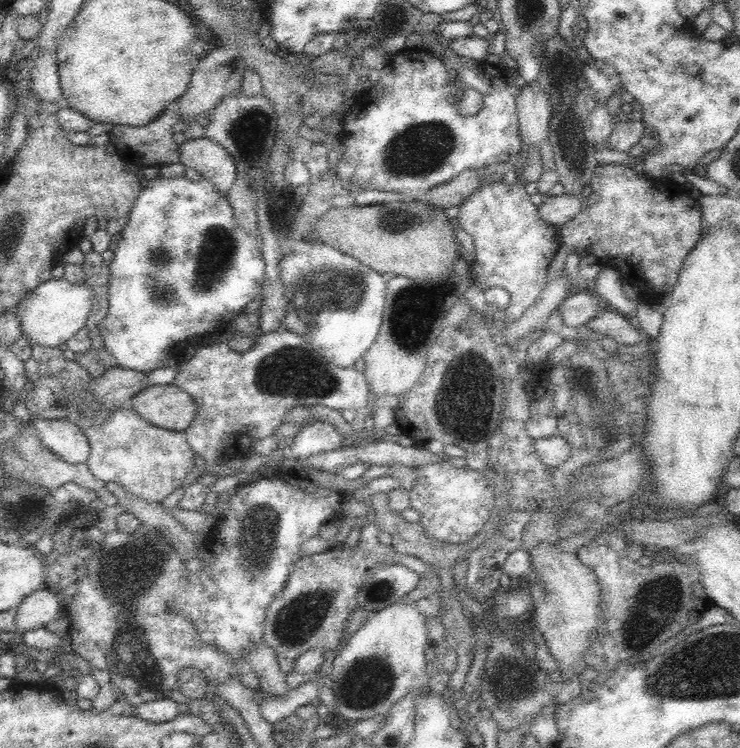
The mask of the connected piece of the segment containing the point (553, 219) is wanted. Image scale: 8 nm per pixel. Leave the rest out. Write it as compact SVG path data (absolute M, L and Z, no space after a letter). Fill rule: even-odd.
M585 194L545 196L538 207L540 218L550 226L561 228L572 220L583 207Z

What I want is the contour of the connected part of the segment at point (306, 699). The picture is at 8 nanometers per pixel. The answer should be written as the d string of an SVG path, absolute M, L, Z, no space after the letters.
M322 667L317 670L317 676L319 677L317 682L303 683L295 688L290 687L285 695L279 697L267 695L259 704L261 716L273 725L295 715L295 711L300 706L312 703L312 700L318 697L318 689L325 676Z

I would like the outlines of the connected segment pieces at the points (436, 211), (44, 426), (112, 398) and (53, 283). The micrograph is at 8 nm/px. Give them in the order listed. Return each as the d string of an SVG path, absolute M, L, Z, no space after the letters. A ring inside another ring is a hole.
M466 170L456 178L430 189L428 201L405 199L381 204L357 205L350 200L335 204L318 220L317 240L360 260L380 274L431 280L451 272L460 256L461 244L444 208L459 206L484 184L484 176Z
M67 418L30 420L42 444L68 463L86 463L90 450L85 431Z
M116 365L106 369L100 377L93 376L90 391L108 410L117 411L125 400L150 386L154 385L150 383L147 373Z
M50 279L40 283L30 294L24 296L16 306L16 315L22 327L22 334L31 343L56 348L64 347L80 328L84 327L92 308L94 290L86 283L72 284L67 280Z

